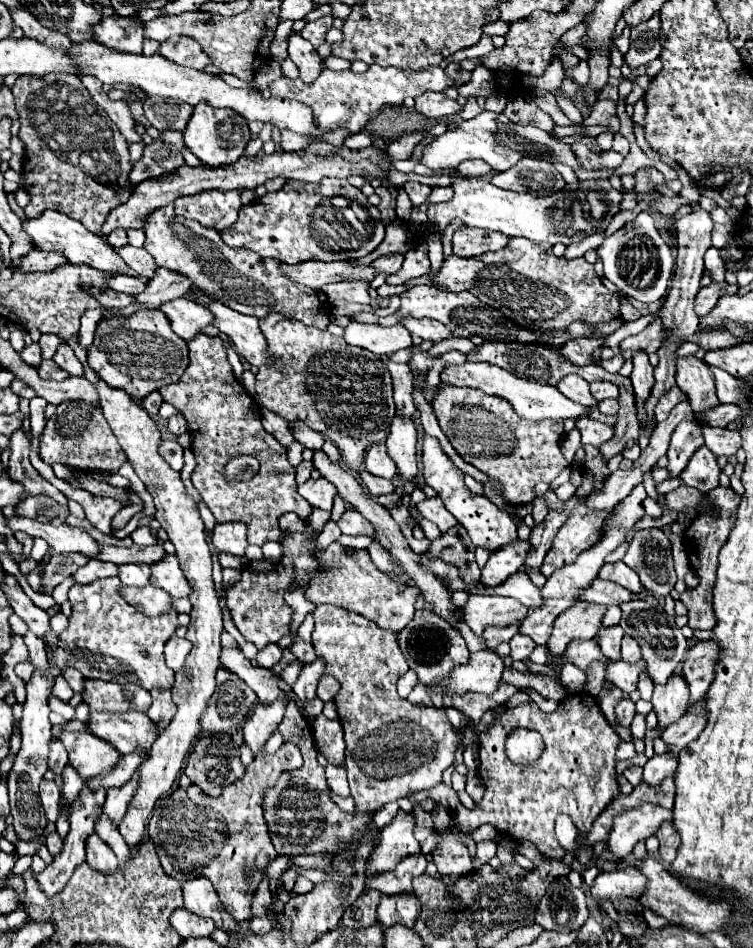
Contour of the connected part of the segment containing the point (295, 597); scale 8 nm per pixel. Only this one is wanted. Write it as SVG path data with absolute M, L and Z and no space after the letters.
M289 590L285 602L293 608L293 630L297 630L297 626L305 620L307 612L315 610L315 604L307 602L307 596L303 596L303 590Z

